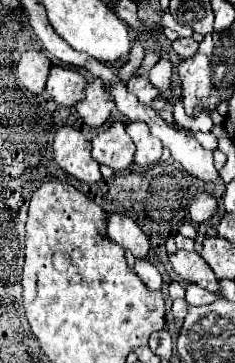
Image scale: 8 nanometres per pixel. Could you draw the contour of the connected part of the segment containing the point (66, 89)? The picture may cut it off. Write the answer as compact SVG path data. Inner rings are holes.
M51 66L45 92L61 106L75 106L83 98L85 86L87 80L79 72L63 66Z

